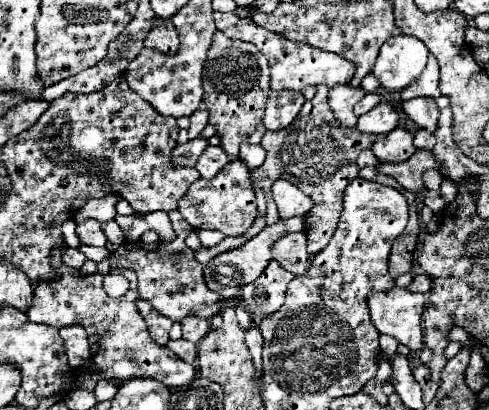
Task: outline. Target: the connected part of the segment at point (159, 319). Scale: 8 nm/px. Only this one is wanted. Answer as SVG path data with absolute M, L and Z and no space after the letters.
M143 299L137 301L137 309L143 315L143 319L147 321L153 341L159 343L159 345L165 345L169 341L169 329L173 325L173 321L169 317L163 317L159 311L151 309L151 305L147 301L143 301Z

